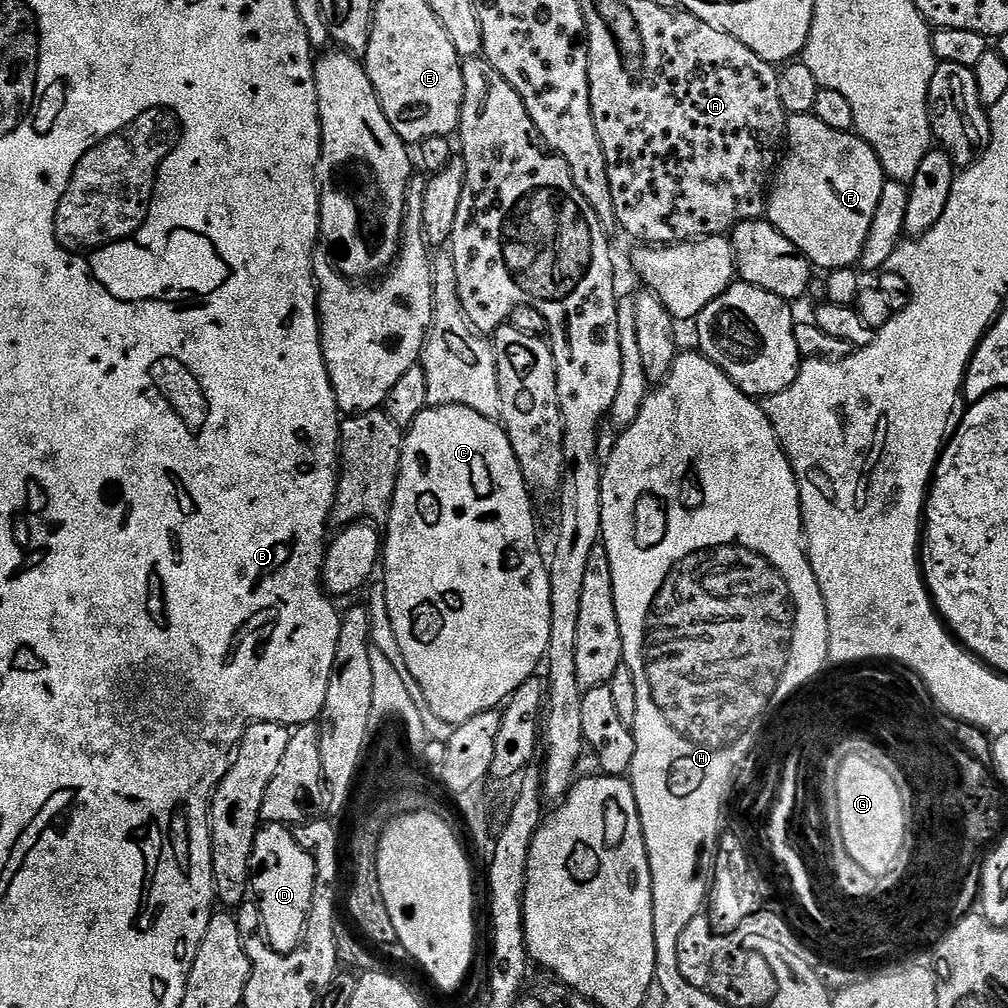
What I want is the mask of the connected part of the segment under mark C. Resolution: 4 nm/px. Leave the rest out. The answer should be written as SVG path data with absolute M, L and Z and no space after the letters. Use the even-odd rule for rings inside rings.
M459 404L458 406L442 406L441 408L433 408L431 406L424 409L424 412L418 416L414 423L407 425L406 435L404 438L403 460L400 463L400 477L396 483L396 493L392 499L392 507L390 509L390 519L387 521L388 532L386 528L386 551L382 556L382 564L386 569L388 567L388 616L392 619L392 632L396 635L396 644L400 647L400 652L404 655L404 664L408 667L407 675L416 679L416 684L420 687L420 692L424 695L423 703L428 703L427 711L437 716L442 723L447 726L455 726L457 724L465 724L470 722L474 717L481 716L484 712L490 712L499 709L501 705L507 701L509 696L514 694L514 690L518 690L518 686L522 686L537 671L536 668L541 667L542 661L548 655L548 643L550 642L550 578L548 577L549 565L546 563L546 556L540 553L540 540L536 537L536 516L532 513L532 496L530 485L524 480L524 475L520 469L518 458L514 454L514 450L510 446L510 438L504 433L503 427L493 417L478 414L478 410L470 410L466 406Z

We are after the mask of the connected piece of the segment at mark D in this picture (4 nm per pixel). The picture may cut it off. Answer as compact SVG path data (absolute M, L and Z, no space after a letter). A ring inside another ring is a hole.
M268 822L261 827L260 835L258 837L258 855L255 857L254 862L256 865L256 873L253 877L252 888L255 895L256 892L259 895L258 902L260 904L260 914L266 928L266 930L264 930L265 939L268 941L271 948L276 952L294 953L307 943L307 940L312 932L312 915L316 906L314 898L315 896L318 896L318 873L316 870L316 860L313 858L312 853L309 852L307 848L302 847L301 844L297 842L296 835L291 827L280 823Z

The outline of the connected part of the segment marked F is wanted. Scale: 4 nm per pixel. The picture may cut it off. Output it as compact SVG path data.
M789 116L786 151L770 184L766 219L817 269L851 268L859 261L884 193L884 167L855 131L830 130L816 116Z

